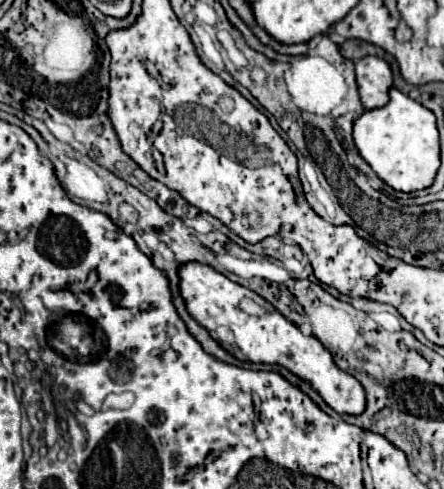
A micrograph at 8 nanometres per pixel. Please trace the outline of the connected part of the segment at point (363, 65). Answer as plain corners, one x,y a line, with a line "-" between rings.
362,57
356,63
356,85
364,111
386,105
388,91
392,87
392,71
384,59

